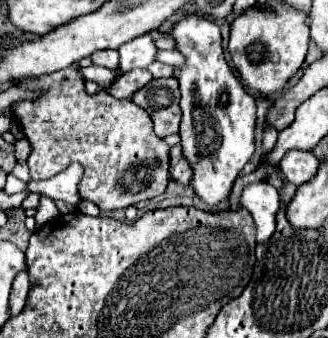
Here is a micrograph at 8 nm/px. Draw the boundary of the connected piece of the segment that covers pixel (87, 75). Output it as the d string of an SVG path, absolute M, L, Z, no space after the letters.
M95 64L79 68L79 72L81 72L81 76L83 76L86 81L90 80L97 82L99 88L103 88L103 90L105 90L105 88L111 84L111 80L115 78L115 70L107 70L107 68L103 68L103 66L95 66Z

